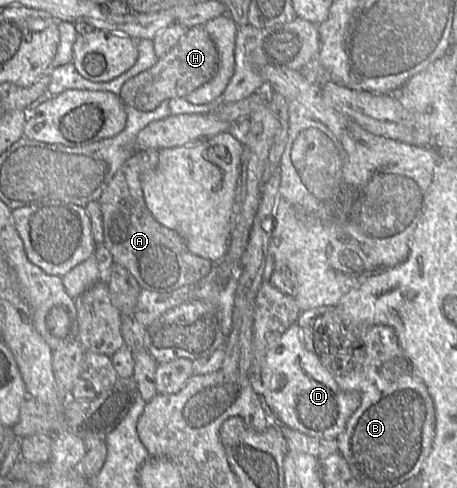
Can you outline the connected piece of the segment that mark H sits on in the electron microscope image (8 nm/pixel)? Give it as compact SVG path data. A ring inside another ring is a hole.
M203 26L187 29L180 41L150 69L139 73L124 83L120 98L125 105L149 112L163 101L186 97L195 89L209 82L218 69L218 53Z

